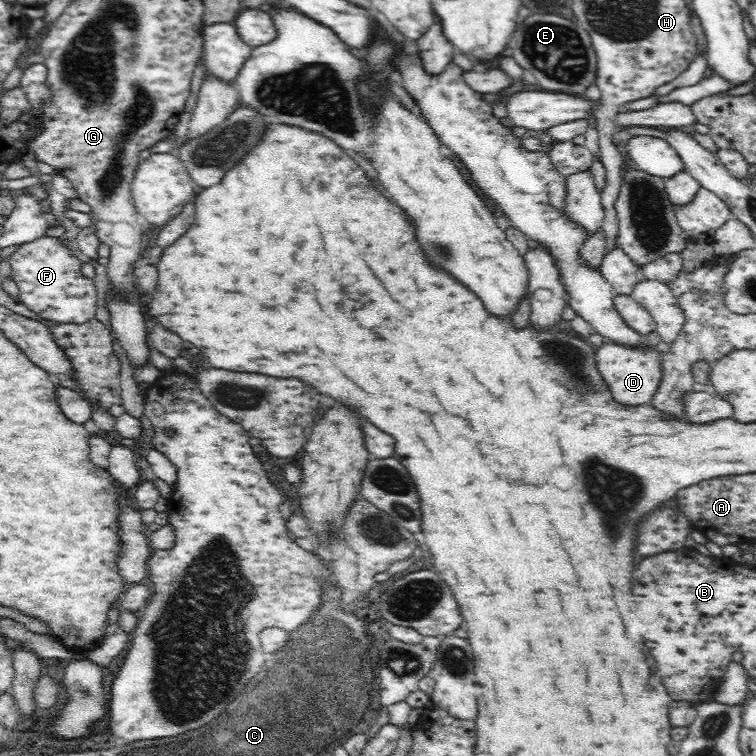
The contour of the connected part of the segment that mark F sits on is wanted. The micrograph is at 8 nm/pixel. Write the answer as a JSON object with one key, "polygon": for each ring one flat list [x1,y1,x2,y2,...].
{"polygon":[[40,237,17,245,9,258,11,278,18,286,18,300,37,315,53,324,80,324,96,316,96,285,81,272,83,262,57,237]]}

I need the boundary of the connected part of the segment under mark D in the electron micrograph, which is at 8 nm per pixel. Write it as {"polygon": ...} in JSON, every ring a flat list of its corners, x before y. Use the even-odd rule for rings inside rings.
{"polygon":[[612,342,596,347,594,358,600,379,612,392,612,398,624,406,648,405,662,378,661,363,655,348,634,349]]}

